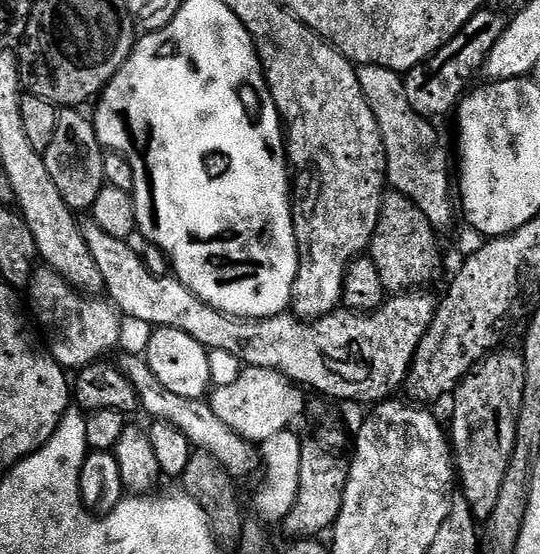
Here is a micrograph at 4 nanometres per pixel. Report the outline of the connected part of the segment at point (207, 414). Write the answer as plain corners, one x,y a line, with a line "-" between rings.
139,354
127,355
119,361
119,365
127,374
127,379
134,386
135,393
141,400
141,407
157,421
170,424
181,430
191,441
194,448
206,450
219,464
225,468
232,478
241,479
251,474
261,465
260,452
249,440
242,438
239,434
225,425
216,413
212,411
210,402
206,400
192,400
185,397
179,397
177,393
172,393
161,385
160,381
152,375
146,360

